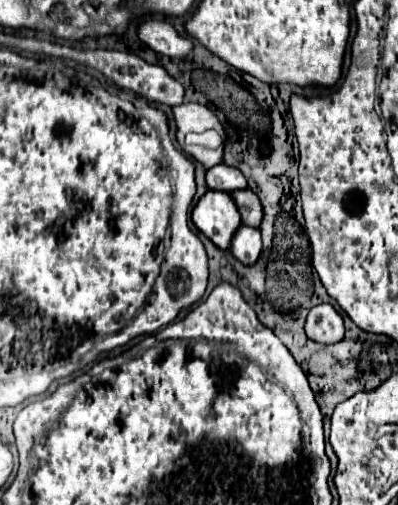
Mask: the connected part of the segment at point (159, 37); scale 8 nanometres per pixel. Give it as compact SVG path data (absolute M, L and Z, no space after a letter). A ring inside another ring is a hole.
M144 21L138 35L150 49L168 57L186 57L194 51L192 39L178 35L178 31L166 21Z

